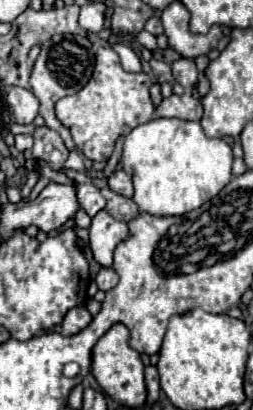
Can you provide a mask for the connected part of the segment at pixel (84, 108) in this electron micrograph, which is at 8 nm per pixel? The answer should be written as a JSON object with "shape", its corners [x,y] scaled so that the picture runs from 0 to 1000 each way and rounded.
{"shape":[[[439,115],[383,124],[375,173],[352,202],[296,232],[249,237],[217,256],[225,290],[281,320],[296,359],[360,393],[423,393],[470,329],[502,329],[542,305],[605,290],[605,246],[589,217],[605,193],[581,178],[510,178],[478,163],[470,134]]]}

